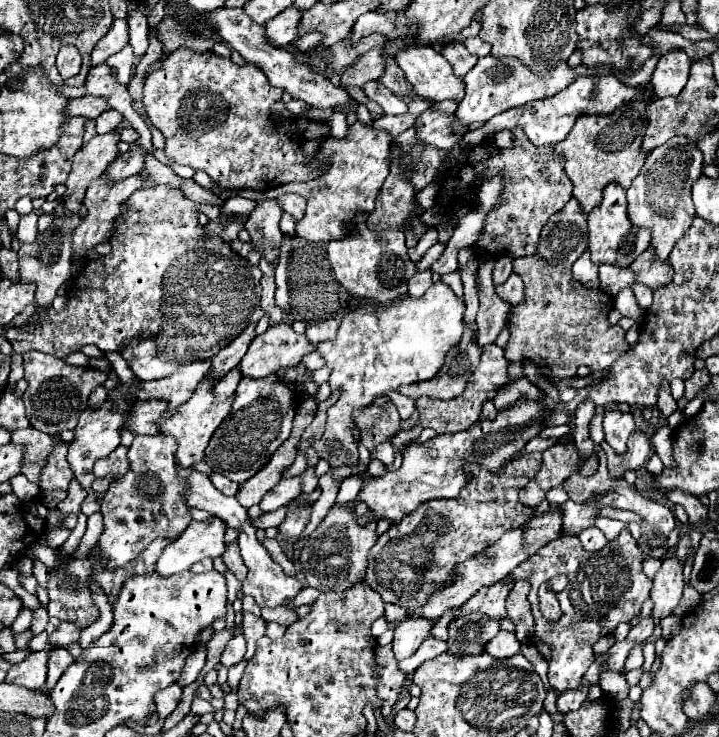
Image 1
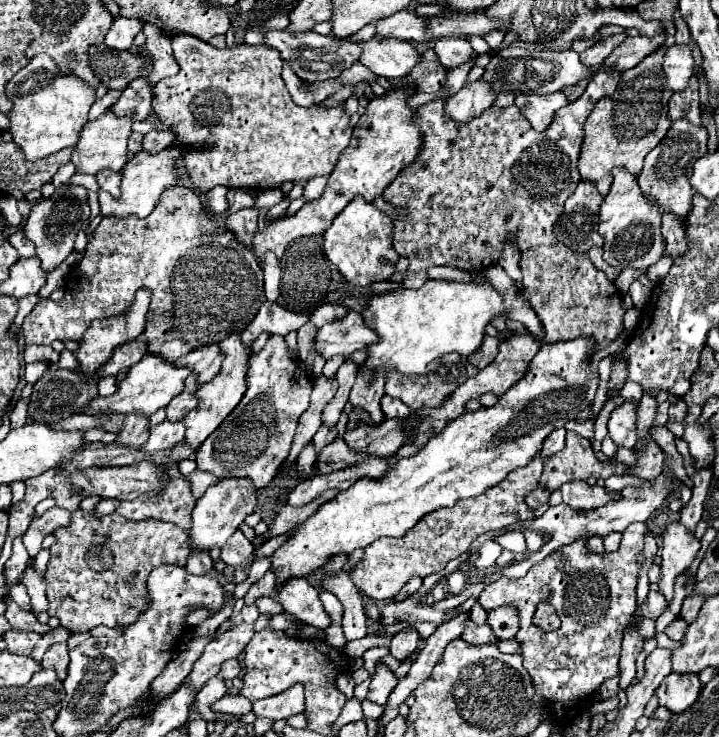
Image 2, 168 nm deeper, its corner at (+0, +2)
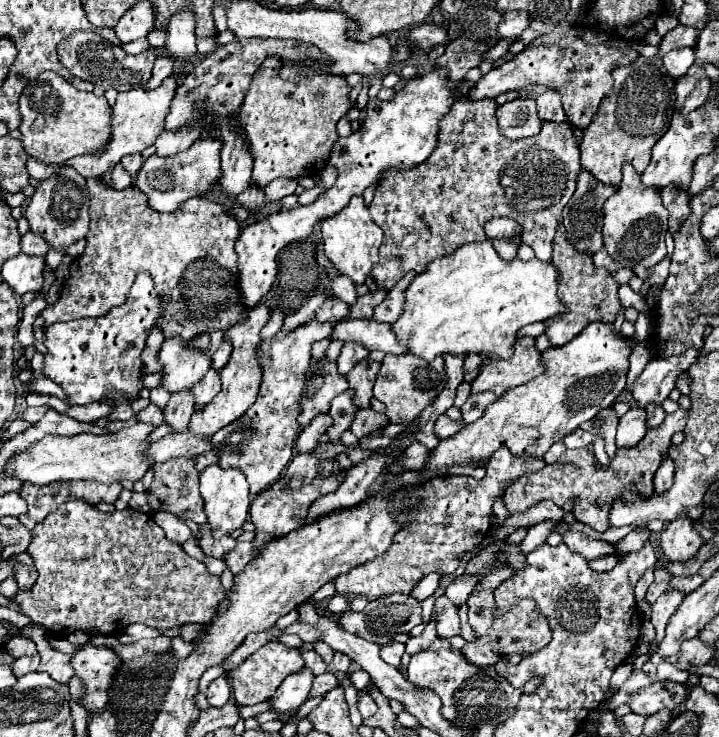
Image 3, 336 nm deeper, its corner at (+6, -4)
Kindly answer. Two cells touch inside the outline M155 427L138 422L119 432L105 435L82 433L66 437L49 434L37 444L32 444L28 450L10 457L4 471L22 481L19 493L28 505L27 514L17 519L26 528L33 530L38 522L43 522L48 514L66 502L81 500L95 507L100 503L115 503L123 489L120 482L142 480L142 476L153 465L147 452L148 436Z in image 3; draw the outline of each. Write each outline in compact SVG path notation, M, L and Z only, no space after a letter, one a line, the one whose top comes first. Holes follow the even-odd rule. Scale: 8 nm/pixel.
M138 422L119 432L105 435L89 433L76 436L55 436L49 434L37 444L32 444L28 450L20 452L8 459L4 471L14 474L24 482L43 486L51 482L80 480L95 480L112 483L122 480L142 480L142 476L150 470L153 462L147 457L149 452L148 436L154 432L155 425Z
M78 478L73 481L51 482L43 486L32 485L31 482L24 482L20 487L19 493L21 498L26 501L26 505L28 505L28 511L27 514L20 515L17 519L26 528L33 530L38 525L38 522L43 522L44 518L48 517L48 514L58 510L59 506L66 502L81 500L95 507L100 503L113 504L118 500L122 489L123 486L121 486L120 482L103 483L95 480L80 480Z

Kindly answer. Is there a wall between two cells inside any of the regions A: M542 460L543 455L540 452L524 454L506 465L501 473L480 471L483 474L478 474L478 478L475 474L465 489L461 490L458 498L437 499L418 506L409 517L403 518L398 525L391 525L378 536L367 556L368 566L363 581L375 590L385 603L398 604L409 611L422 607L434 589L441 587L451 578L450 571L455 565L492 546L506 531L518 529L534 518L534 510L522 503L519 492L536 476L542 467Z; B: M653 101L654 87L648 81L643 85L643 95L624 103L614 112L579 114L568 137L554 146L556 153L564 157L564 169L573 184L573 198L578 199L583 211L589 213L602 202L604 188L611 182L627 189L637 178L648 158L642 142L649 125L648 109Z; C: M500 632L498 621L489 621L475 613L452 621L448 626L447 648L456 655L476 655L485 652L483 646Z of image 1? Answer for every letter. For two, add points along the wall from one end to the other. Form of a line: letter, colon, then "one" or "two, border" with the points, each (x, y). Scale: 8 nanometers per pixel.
A: one
B: one
C: one

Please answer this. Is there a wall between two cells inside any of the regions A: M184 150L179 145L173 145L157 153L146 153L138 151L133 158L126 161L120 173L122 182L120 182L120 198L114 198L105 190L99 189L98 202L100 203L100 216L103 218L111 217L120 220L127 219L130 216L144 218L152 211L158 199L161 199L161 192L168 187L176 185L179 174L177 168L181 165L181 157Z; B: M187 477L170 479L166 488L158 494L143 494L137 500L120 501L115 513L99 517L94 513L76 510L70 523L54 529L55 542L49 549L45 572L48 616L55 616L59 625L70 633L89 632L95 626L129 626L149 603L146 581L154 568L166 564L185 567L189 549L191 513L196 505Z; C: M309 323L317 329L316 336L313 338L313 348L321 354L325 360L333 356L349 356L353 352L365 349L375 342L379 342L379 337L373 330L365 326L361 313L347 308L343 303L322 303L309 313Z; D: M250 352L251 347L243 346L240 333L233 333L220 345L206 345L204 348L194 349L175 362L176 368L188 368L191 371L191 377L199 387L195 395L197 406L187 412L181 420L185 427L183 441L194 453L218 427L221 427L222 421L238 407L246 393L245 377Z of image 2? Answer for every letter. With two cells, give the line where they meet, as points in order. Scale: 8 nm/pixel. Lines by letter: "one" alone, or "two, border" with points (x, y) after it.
A: one
B: two, border (114, 513), (130, 519), (152, 518), (169, 521), (188, 531)
C: two, border (349, 309), (340, 319), (326, 323), (317, 329)
D: two, border (219, 345), (218, 349), (222, 359), (218, 371), (208, 381), (198, 386)

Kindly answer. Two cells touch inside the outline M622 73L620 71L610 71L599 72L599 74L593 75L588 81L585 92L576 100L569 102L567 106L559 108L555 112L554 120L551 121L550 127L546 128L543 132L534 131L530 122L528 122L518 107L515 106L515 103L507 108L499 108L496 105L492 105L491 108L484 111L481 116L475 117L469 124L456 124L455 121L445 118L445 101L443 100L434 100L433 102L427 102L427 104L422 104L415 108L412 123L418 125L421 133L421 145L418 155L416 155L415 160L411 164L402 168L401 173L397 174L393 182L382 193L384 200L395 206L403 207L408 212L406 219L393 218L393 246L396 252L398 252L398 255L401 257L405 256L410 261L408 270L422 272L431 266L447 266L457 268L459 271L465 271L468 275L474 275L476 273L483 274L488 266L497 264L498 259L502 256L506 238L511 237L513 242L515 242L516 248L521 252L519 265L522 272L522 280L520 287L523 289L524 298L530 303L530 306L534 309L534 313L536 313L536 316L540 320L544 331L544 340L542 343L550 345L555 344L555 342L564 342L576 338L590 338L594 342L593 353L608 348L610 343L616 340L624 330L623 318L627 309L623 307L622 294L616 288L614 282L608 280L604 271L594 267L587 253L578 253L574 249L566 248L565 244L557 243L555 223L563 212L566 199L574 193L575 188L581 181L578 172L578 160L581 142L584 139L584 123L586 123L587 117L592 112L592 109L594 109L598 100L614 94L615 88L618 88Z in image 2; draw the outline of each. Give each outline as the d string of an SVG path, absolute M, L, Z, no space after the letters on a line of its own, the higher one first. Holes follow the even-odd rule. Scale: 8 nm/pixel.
M620 71L599 72L599 74L593 75L588 81L585 92L580 95L574 101L563 108L559 108L555 112L554 120L551 121L550 127L546 128L543 132L535 132L534 128L530 125L527 118L520 112L515 103L507 108L499 108L496 105L492 105L491 108L484 111L481 116L475 117L469 124L456 124L453 120L448 120L444 116L445 101L434 100L433 102L427 102L415 108L412 123L418 125L421 133L421 145L418 151L418 155L411 164L402 168L401 173L398 173L393 182L384 189L382 193L383 199L395 206L403 207L408 212L406 219L393 218L394 223L394 236L393 246L401 257L406 257L410 261L408 270L412 272L422 272L429 269L431 266L447 266L459 269L459 271L465 271L468 275L474 275L476 273L484 273L488 266L494 266L497 264L498 259L502 256L502 251L505 246L505 240L507 237L511 237L515 242L516 248L519 252L526 252L530 248L540 247L542 245L550 246L557 243L557 236L555 234L555 223L564 209L566 199L574 193L575 188L581 181L578 172L578 160L581 148L582 139L584 139L584 123L586 123L587 117L594 109L596 102L603 97L611 96L615 92L615 88L618 88L618 83L621 80L622 73Z
M561 243L542 245L521 252L519 265L522 272L520 287L523 289L524 298L534 309L544 331L542 343L550 345L576 338L590 338L594 342L593 353L595 353L608 348L623 332L623 318L627 309L623 307L622 294L614 282L608 280L604 271L594 267L587 253L575 252Z

